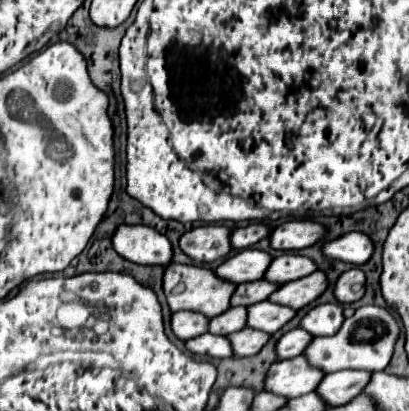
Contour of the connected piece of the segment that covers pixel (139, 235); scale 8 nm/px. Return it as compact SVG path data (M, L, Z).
M118 225L112 235L112 245L118 255L140 265L166 267L172 257L168 237L148 225Z

